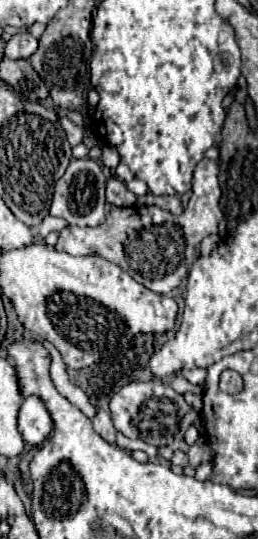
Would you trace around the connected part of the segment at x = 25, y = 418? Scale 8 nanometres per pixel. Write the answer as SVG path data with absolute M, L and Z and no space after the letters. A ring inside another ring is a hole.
M27 396L19 410L19 432L25 442L37 446L53 430L53 418L39 396Z

